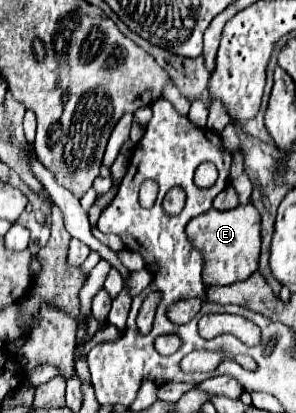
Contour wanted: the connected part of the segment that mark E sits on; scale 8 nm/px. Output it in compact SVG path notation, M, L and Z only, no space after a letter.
M252 204L240 205L228 211L210 208L208 212L192 218L186 226L188 239L198 251L203 254L205 265L202 273L203 281L208 286L224 286L248 278L258 268L260 256L260 214Z

